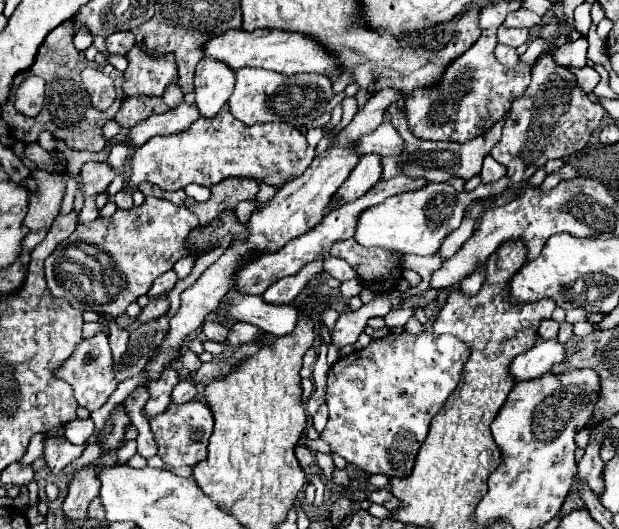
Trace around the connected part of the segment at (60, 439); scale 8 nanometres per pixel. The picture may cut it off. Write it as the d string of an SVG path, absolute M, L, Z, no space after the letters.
M48 436L46 438L46 448L44 448L44 460L48 464L48 468L52 470L52 474L62 472L72 460L80 458L84 448L88 444L76 446L72 442L68 442L64 436Z

